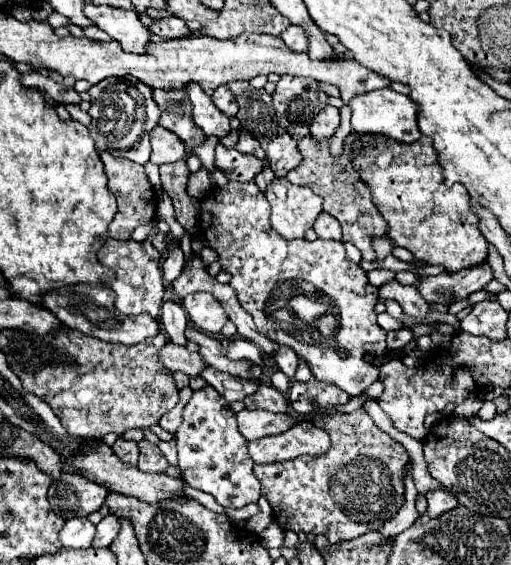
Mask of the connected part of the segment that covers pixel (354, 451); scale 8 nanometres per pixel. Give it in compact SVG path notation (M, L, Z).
M361 408L351 414L313 414L311 422L329 434L329 452L253 466L261 482L261 494L267 496L273 508L275 522L283 530L325 534L329 542L379 530L403 506L403 468L409 462L407 450L381 432Z

